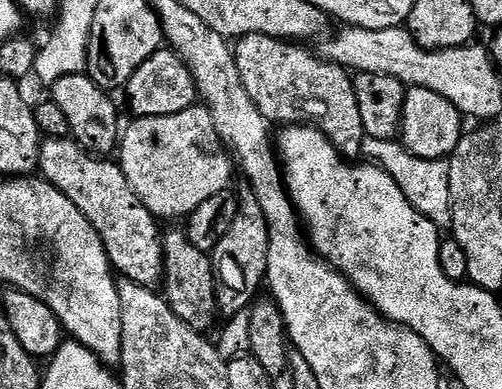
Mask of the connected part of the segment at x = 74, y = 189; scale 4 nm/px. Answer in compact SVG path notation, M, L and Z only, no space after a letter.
M73 139L41 141L38 154L41 179L47 180L60 194L72 198L72 203L84 213L84 218L96 226L104 250L108 250L110 265L119 277L136 282L145 288L157 289L163 283L166 267L162 251L163 233L158 232L159 221L136 198L136 190L128 186L121 163L91 154L75 144Z

